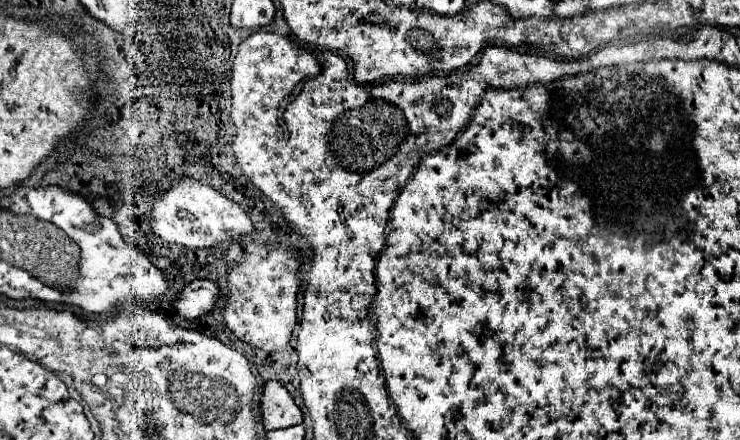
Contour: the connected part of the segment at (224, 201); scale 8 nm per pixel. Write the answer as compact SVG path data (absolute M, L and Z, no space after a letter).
M183 176L177 184L165 190L159 200L153 202L151 210L151 232L169 244L185 248L213 248L219 242L249 236L253 230L249 216L237 202L189 176Z

